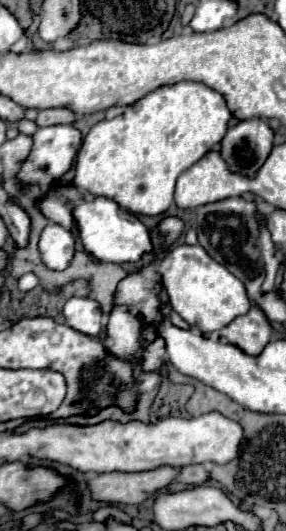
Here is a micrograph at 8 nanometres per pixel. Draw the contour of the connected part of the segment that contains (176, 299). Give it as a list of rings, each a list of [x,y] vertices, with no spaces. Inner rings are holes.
[[[179,245],[171,249],[159,265],[163,275],[163,287],[169,295],[173,311],[181,315],[183,321],[201,333],[213,333],[229,325],[235,317],[245,315],[251,307],[245,285],[231,275],[223,265],[213,261],[201,245]]]

